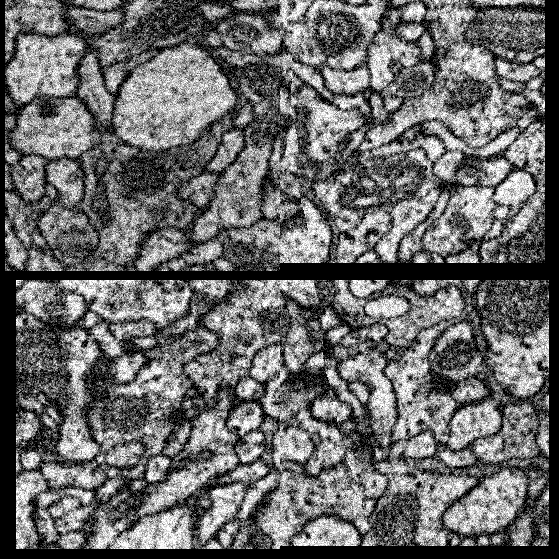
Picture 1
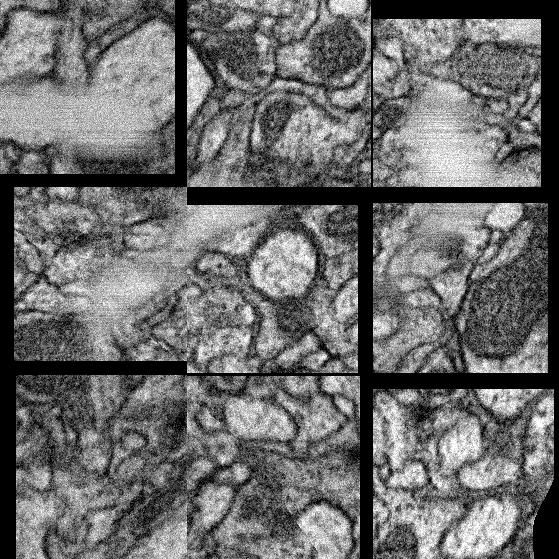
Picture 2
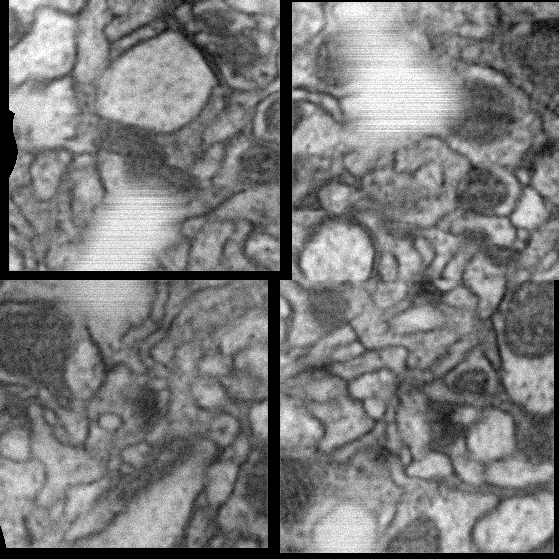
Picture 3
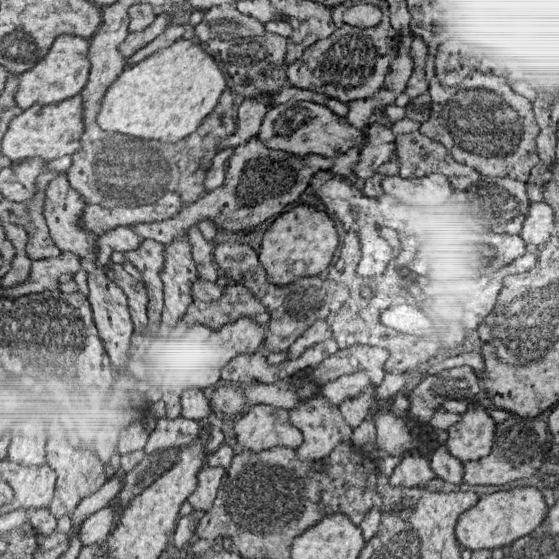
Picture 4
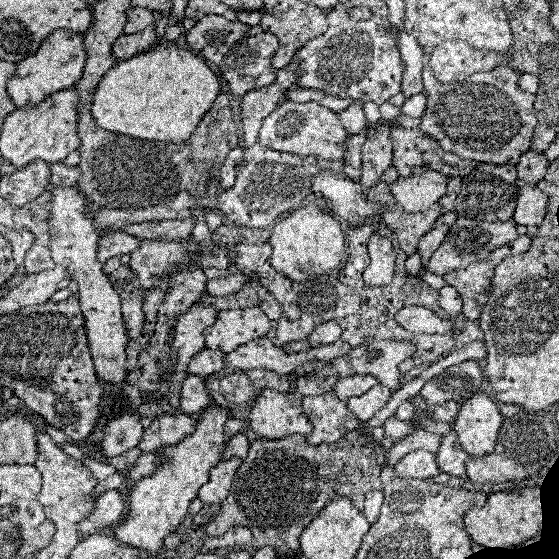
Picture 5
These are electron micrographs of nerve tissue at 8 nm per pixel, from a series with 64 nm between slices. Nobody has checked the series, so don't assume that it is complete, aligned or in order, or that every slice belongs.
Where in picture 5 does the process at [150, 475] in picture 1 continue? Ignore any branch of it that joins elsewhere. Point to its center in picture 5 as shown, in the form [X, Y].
[123, 464]

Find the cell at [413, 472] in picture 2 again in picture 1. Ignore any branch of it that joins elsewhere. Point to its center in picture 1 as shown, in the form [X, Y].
[423, 446]

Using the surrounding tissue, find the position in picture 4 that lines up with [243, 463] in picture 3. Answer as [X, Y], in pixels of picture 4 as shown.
[225, 474]

